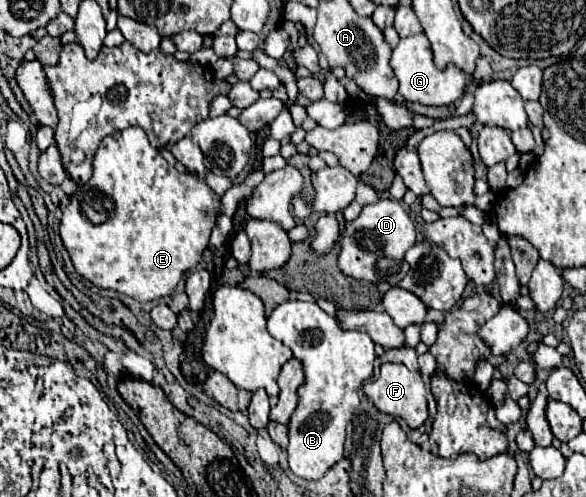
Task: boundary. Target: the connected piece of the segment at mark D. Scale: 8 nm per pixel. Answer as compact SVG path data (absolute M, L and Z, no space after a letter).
M381 198L379 202L365 206L353 222L347 222L339 240L339 268L343 274L357 280L367 280L373 284L387 282L391 286L397 286L409 270L405 252L415 244L415 240L415 224L403 206L397 200Z

